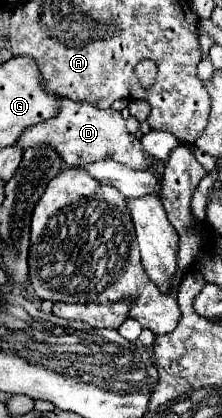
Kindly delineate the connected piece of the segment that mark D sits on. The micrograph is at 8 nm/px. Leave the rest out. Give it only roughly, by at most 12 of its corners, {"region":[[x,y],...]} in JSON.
{"region":[[61,99],[25,129],[21,149],[51,145],[69,167],[155,161],[119,111]]}

